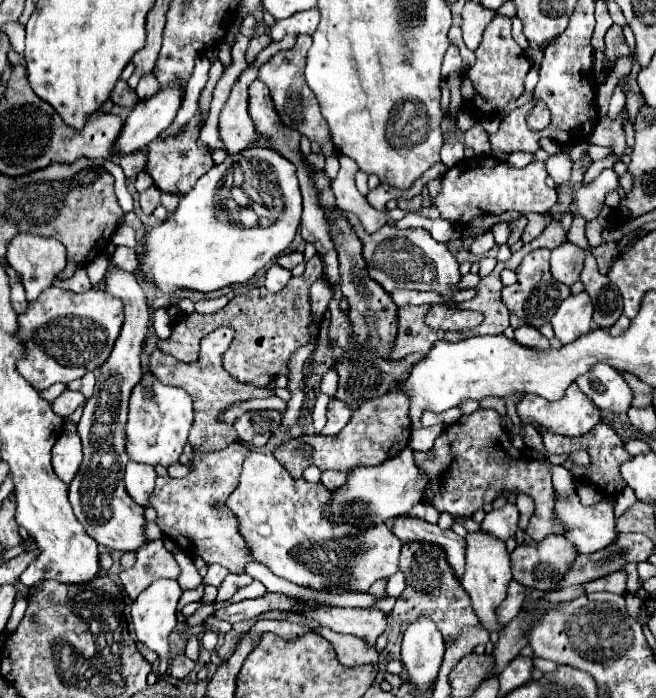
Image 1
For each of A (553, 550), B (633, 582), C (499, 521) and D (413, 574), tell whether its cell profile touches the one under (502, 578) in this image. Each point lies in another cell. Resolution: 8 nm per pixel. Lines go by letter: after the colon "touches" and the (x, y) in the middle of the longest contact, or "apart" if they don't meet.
A: touches (511, 567)
B: apart
C: touches (492, 534)
D: touches (470, 599)

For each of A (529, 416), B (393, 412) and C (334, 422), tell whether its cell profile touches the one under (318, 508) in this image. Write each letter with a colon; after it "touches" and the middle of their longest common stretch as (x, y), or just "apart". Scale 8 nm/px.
A: apart
B: touches (285, 468)
C: apart

